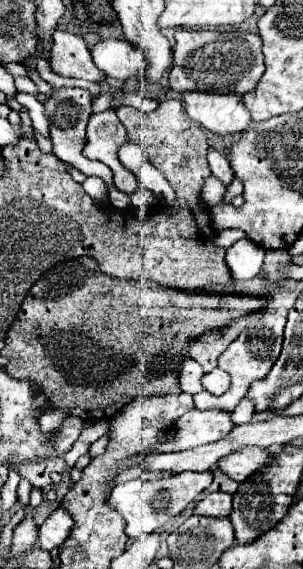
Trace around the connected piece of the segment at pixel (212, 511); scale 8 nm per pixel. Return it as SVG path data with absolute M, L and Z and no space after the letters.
M214 492L214 494L204 496L194 506L194 514L202 514L202 516L230 516L230 508L232 508L232 496L224 494L224 492Z

